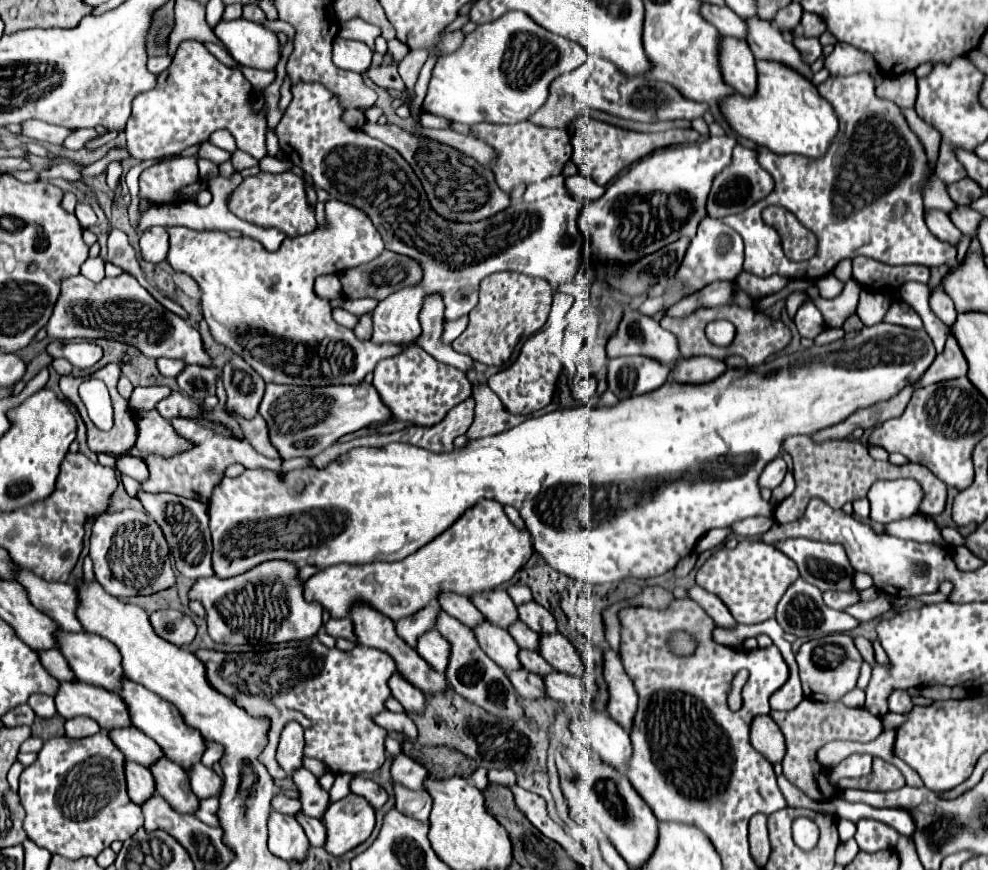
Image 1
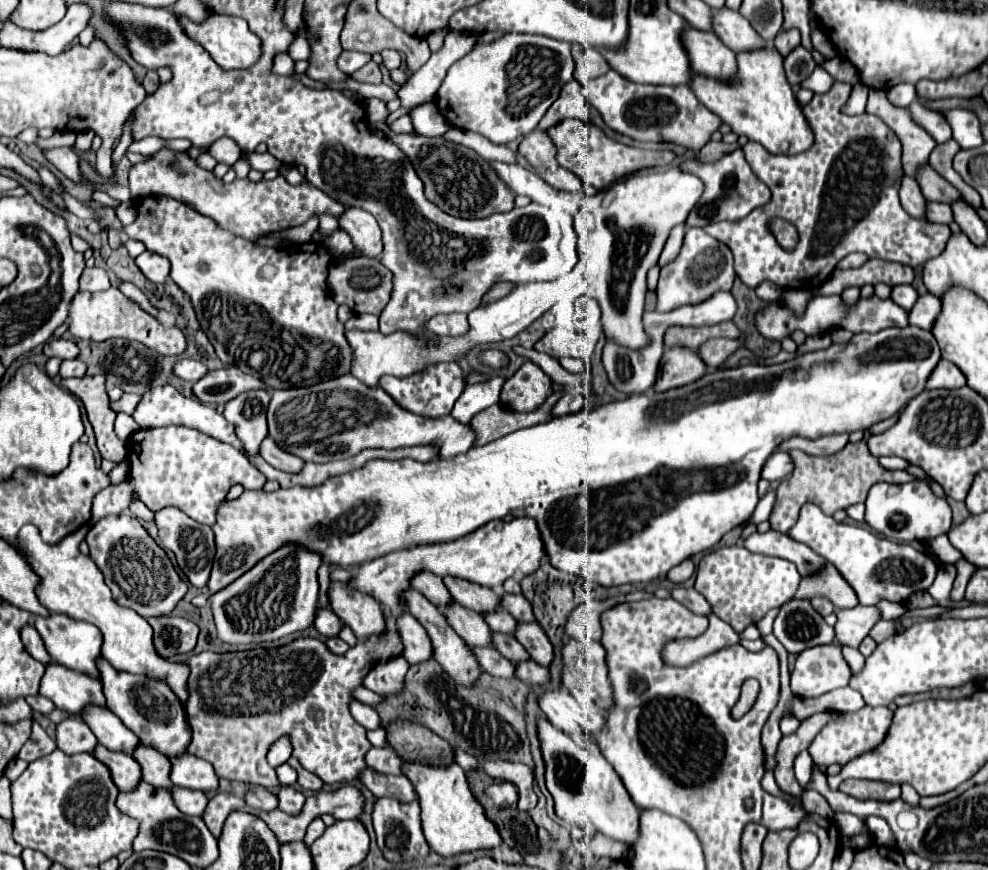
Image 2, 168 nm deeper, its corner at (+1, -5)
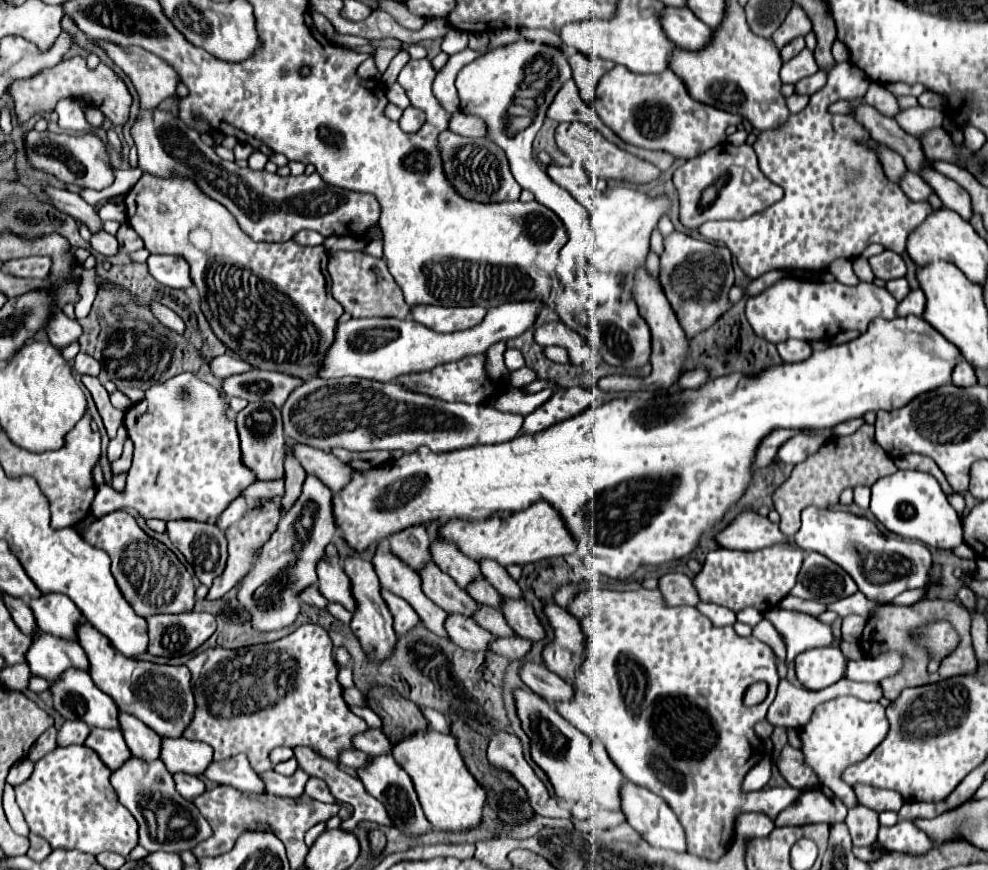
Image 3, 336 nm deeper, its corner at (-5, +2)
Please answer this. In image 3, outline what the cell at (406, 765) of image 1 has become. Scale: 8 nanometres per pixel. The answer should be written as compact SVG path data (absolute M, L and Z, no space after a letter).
M368 728L364 734L356 734L356 738L352 738L352 744L354 744L354 748L362 750L368 756L386 754L392 750L390 740L378 728Z

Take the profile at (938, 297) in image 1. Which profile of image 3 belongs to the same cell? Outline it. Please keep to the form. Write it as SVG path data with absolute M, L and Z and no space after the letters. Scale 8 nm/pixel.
M912 290L908 298L898 302L898 308L896 308L898 316L908 316L908 314L922 316L922 312L924 312L924 292L922 290Z

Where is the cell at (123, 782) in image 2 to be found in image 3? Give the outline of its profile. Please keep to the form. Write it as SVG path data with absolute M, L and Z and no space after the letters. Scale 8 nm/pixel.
M92 728L84 744L88 748L92 748L110 770L120 768L130 758L130 750L128 750L120 730L96 730L96 728Z

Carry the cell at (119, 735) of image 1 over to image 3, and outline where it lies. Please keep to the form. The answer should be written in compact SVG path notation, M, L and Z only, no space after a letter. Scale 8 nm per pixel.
M66 670L60 676L60 682L50 684L54 710L66 720L84 720L88 726L96 728L120 728L118 724L118 706L112 702L108 694L104 694L90 678L86 670Z

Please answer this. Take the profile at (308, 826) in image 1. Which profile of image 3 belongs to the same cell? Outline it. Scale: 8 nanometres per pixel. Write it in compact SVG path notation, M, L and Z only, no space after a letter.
M300 766L292 776L280 776L274 770L270 770L270 772L260 772L260 778L264 780L268 794L290 796L290 798L298 798L304 792L304 786L308 782L308 774L304 774Z

